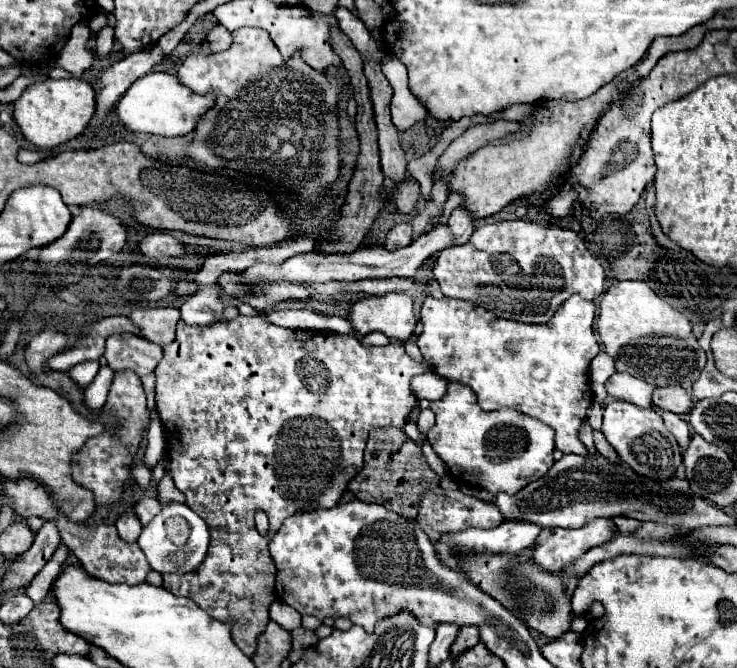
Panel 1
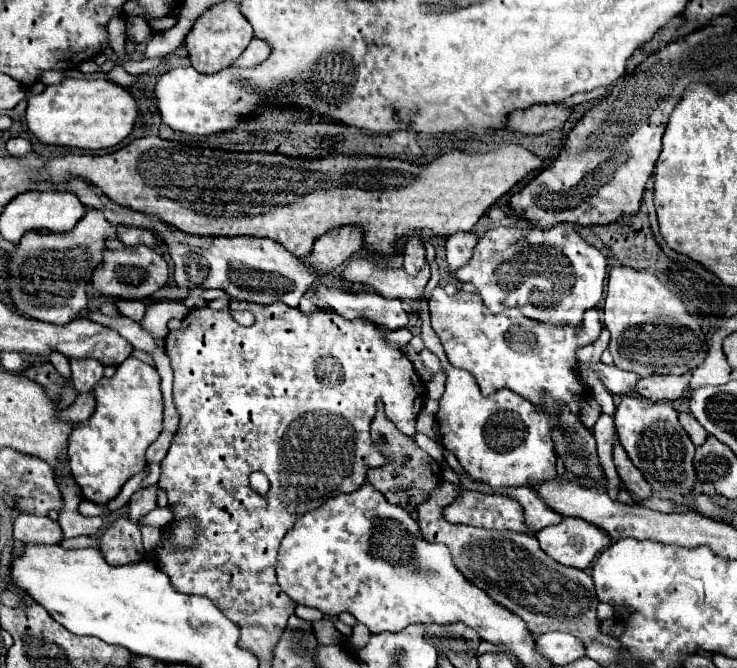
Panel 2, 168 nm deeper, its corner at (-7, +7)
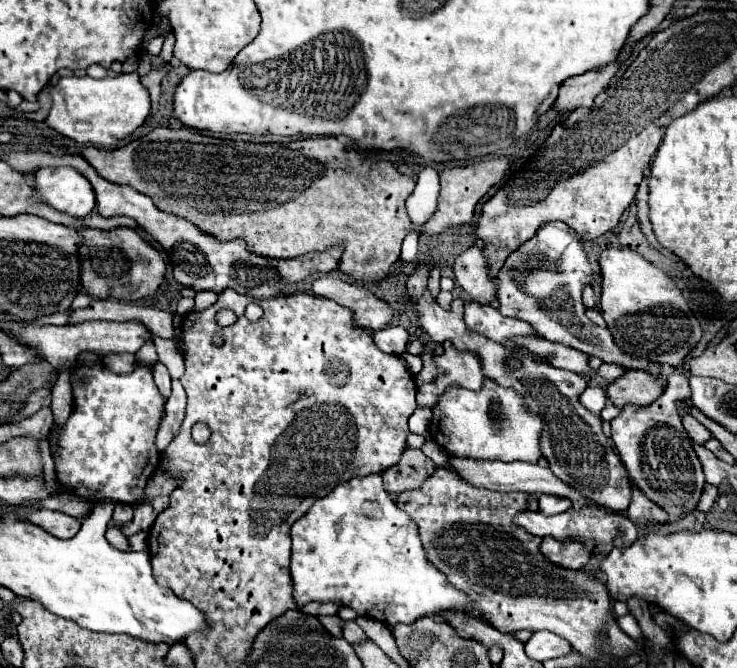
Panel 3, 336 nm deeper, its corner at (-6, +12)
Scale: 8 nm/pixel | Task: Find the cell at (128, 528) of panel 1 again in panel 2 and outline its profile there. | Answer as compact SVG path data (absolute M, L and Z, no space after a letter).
M149 485L145 489L139 489L137 493L133 493L131 501L129 501L129 519L137 521L143 515L147 515L149 511L153 511L157 507L157 485Z

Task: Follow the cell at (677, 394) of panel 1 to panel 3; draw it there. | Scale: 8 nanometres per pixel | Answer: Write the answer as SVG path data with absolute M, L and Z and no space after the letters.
M628 370L624 372L624 376L608 384L606 394L618 408L622 408L624 404L648 406L660 398L664 388L666 388L664 378L650 376L648 372L642 372L642 370L638 372Z

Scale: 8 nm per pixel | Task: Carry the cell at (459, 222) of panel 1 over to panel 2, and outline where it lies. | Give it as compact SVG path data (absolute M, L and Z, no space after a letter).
M455 233L447 239L447 263L451 271L461 269L469 263L473 249L477 245L477 237L473 233Z

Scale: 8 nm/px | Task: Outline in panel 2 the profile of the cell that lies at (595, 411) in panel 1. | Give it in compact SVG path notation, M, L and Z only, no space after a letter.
M601 415L599 421L593 427L593 435L597 439L597 451L599 451L599 461L609 477L609 489L607 493L615 499L617 489L621 485L621 479L617 477L615 465L613 465L613 441L615 441L615 427L613 427L613 417Z

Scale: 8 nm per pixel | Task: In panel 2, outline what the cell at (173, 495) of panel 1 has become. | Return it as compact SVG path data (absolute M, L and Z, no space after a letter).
M157 507L157 509L153 509L151 513L147 513L143 519L139 519L137 525L139 525L139 527L143 527L143 525L151 525L151 527L161 529L161 527L167 525L169 521L171 521L171 509L169 509L169 507L165 507L165 509Z

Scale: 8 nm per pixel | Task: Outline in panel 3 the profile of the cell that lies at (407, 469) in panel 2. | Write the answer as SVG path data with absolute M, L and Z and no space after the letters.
M406 448L402 452L400 462L382 472L384 488L390 494L400 494L406 490L420 488L424 480L428 480L434 474L434 470L436 470L434 462L422 450Z

